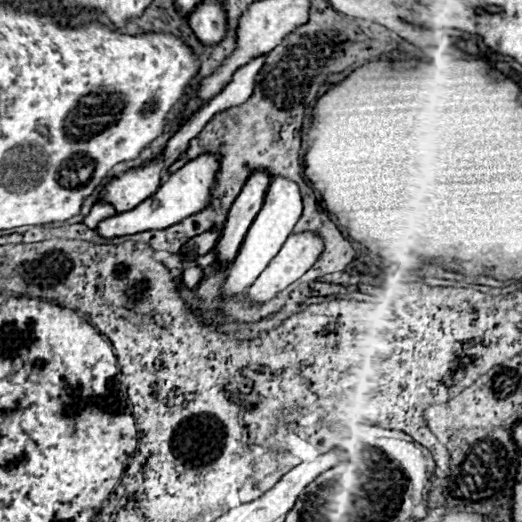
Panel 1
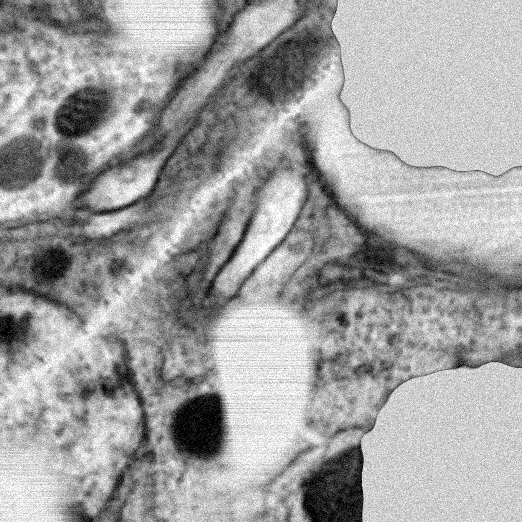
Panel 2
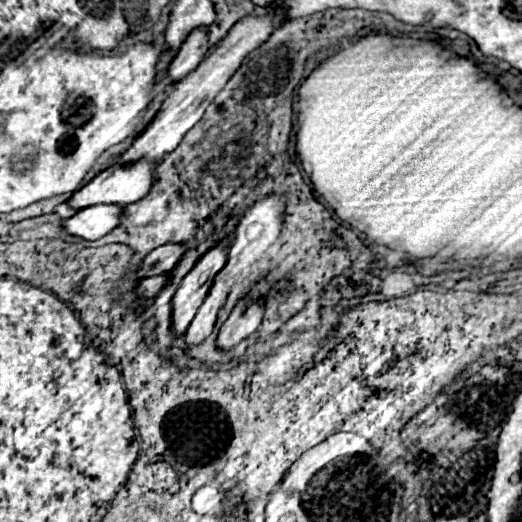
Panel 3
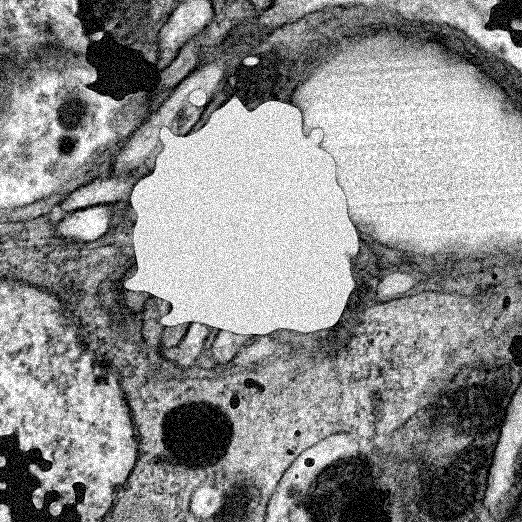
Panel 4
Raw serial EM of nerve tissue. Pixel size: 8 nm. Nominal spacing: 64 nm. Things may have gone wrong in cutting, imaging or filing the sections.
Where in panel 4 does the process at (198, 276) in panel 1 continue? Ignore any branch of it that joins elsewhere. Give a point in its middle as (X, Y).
(134, 299)

